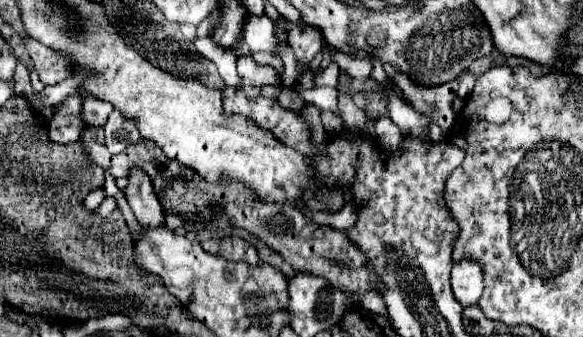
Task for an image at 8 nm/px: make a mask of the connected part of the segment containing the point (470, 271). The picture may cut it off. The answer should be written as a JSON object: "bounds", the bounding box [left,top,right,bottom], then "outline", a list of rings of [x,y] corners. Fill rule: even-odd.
{"bounds":[452,259,484,307],"outline":[[[464,259],[454,265],[452,291],[454,291],[454,299],[462,307],[476,305],[482,295],[482,289],[484,289],[484,281],[482,281],[482,269],[478,263]]]}

